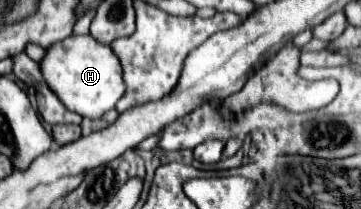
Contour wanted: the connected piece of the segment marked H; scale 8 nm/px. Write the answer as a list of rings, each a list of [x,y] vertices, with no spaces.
[[[70,35],[64,41],[48,47],[46,57],[40,61],[40,71],[60,101],[64,101],[64,105],[74,113],[88,119],[100,119],[104,113],[114,109],[126,89],[122,65],[112,47],[96,41],[92,35]]]

